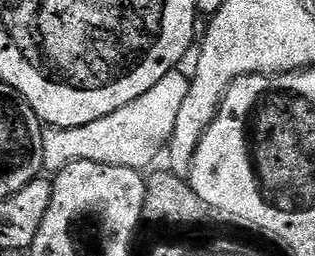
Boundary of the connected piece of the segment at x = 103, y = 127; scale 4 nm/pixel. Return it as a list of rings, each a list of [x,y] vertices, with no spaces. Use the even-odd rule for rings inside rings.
[[[176,69],[165,73],[165,77],[161,77],[161,81],[157,81],[149,93],[141,93],[137,101],[129,101],[129,105],[121,105],[121,109],[105,117],[97,117],[97,121],[89,121],[89,125],[44,126],[41,137],[44,172],[57,173],[73,161],[97,161],[101,165],[131,167],[134,171],[147,169],[170,144],[190,84],[188,72]]]

